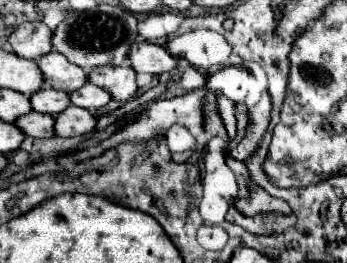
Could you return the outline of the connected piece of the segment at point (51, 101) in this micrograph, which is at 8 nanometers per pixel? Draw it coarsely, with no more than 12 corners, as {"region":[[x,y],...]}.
{"region":[[44,87],[30,97],[38,113],[58,115],[68,103],[68,93]]}

